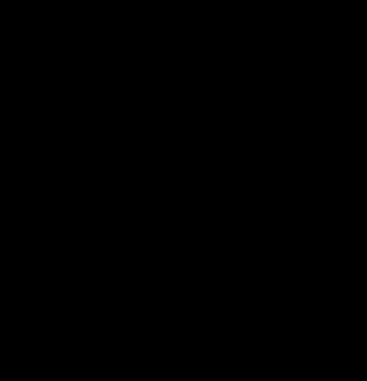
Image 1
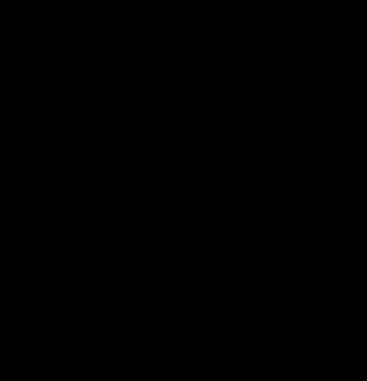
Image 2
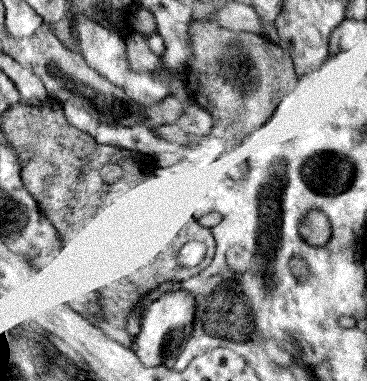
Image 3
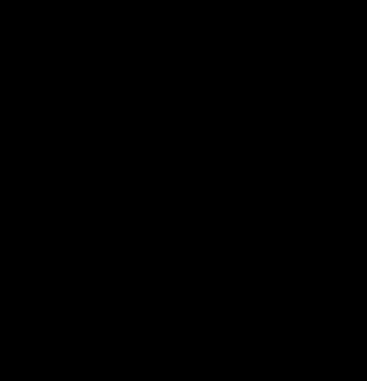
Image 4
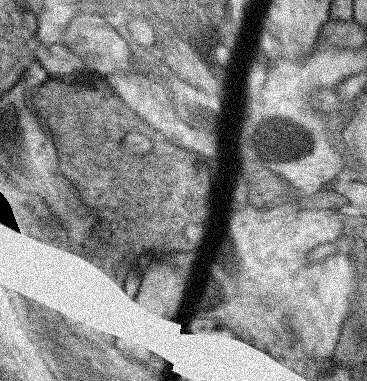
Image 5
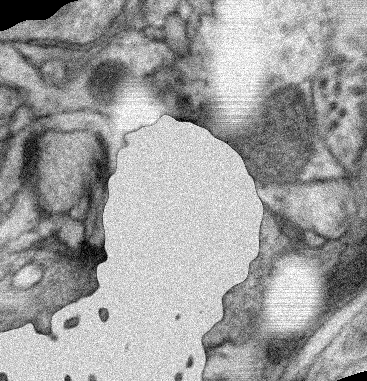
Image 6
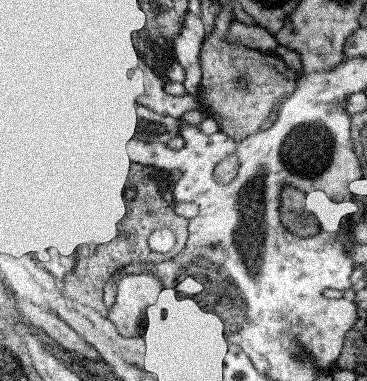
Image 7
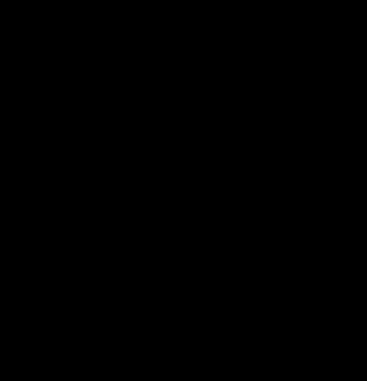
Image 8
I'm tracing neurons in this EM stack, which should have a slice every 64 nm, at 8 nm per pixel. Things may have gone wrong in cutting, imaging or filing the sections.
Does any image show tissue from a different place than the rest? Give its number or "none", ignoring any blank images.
none

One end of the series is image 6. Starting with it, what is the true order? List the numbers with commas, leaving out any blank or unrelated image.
6, 5, 7, 3

